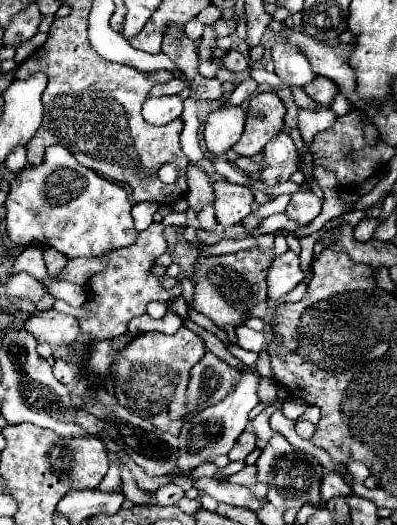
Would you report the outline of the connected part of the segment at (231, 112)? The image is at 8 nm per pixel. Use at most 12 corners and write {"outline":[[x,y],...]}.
{"outline":[[219,107],[205,121],[205,145],[225,155],[241,137],[245,111]]}

